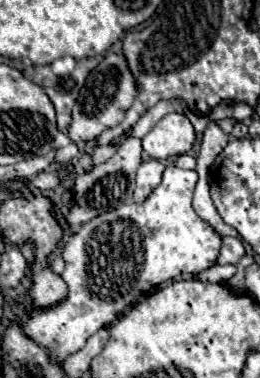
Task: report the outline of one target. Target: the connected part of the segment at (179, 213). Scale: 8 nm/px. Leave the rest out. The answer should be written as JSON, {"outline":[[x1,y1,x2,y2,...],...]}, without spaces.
{"outline":[[171,164,163,172,163,182,151,192,151,196,143,204,127,202,117,210,105,212,93,218,91,222,83,224,81,230,75,232,63,248,63,258,67,262,63,280,69,286,67,298,59,306,53,306,51,310,33,310,27,306,23,316,25,334,35,342,39,342,41,346,49,348,51,356,57,362,63,362,69,354,81,350,85,346,85,340,93,336,99,328,113,324,121,314,129,312,131,306,137,304,139,298,151,288,159,286,165,280,173,280,181,274,199,274,211,268,219,256,221,236,195,214,191,206,195,184,197,184,195,170,183,170]]}

